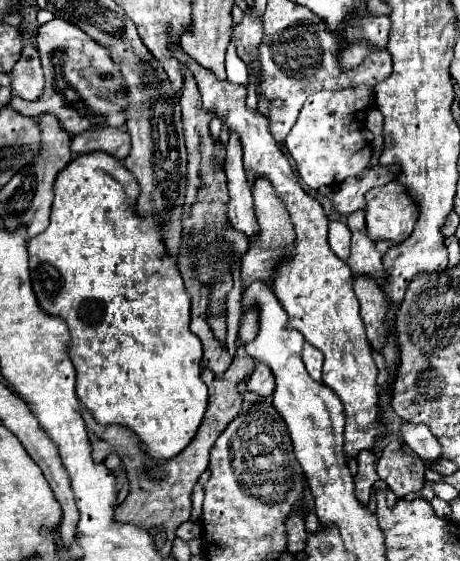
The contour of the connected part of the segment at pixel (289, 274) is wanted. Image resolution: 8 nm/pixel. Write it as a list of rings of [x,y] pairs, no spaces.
[[[180,45],[172,49],[174,57],[184,63],[200,89],[202,103],[206,111],[216,111],[218,117],[224,117],[230,131],[236,131],[242,149],[244,149],[244,167],[256,175],[264,175],[272,181],[278,197],[286,203],[286,209],[292,217],[296,231],[296,251],[294,257],[286,259],[276,273],[274,279],[274,295],[282,303],[288,313],[288,329],[296,329],[304,335],[304,339],[318,347],[324,353],[324,375],[322,383],[330,387],[342,401],[346,411],[346,443],[344,451],[348,457],[358,457],[364,449],[374,449],[376,443],[388,435],[388,429],[382,427],[384,415],[378,413],[378,367],[372,359],[372,347],[366,339],[366,331],[360,317],[360,305],[354,295],[354,277],[350,267],[338,259],[328,245],[328,217],[320,203],[308,195],[298,177],[294,175],[286,155],[280,145],[274,141],[268,131],[268,119],[260,113],[252,113],[246,107],[246,87],[234,85],[230,81],[216,79],[208,69],[194,63],[186,53],[182,53]]]

